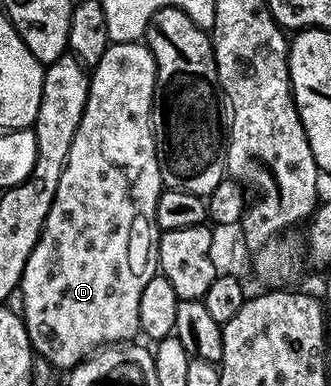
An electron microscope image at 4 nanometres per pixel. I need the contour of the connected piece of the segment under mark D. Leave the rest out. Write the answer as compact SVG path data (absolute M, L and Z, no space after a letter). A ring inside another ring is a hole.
M145 42L111 43L108 49L104 49L104 57L99 63L93 64L89 72L90 92L87 95L87 104L84 105L83 116L80 117L79 128L72 137L71 148L68 149L66 163L63 172L60 173L59 185L56 187L55 199L44 221L42 233L32 249L31 256L24 265L20 284L22 293L21 314L24 316L26 331L30 335L31 344L39 356L42 355L54 367L66 367L73 369L94 354L95 351L109 347L115 343L125 343L133 340L139 334L140 325L140 297L144 297L144 285L152 281L158 270L158 237L159 229L156 221L156 205L160 201L164 190L160 177L160 165L158 164L158 150L154 140L154 82L156 81L156 61L152 57L150 48Z

